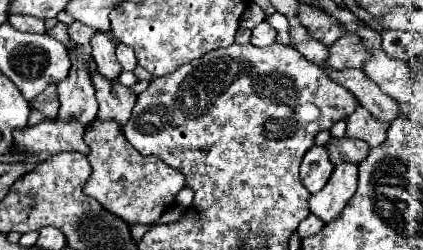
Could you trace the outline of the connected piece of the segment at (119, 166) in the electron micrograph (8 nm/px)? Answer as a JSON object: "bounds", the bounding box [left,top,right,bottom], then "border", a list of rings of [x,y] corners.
{"bounds":[85,120,185,224],"border":[[[95,120],[87,126],[85,142],[89,144],[89,162],[93,174],[85,184],[85,194],[101,202],[103,208],[109,208],[115,216],[121,216],[127,224],[155,224],[159,216],[173,206],[175,194],[185,186],[185,176],[181,172],[161,164],[155,156],[141,156],[113,124],[101,124]]]}

